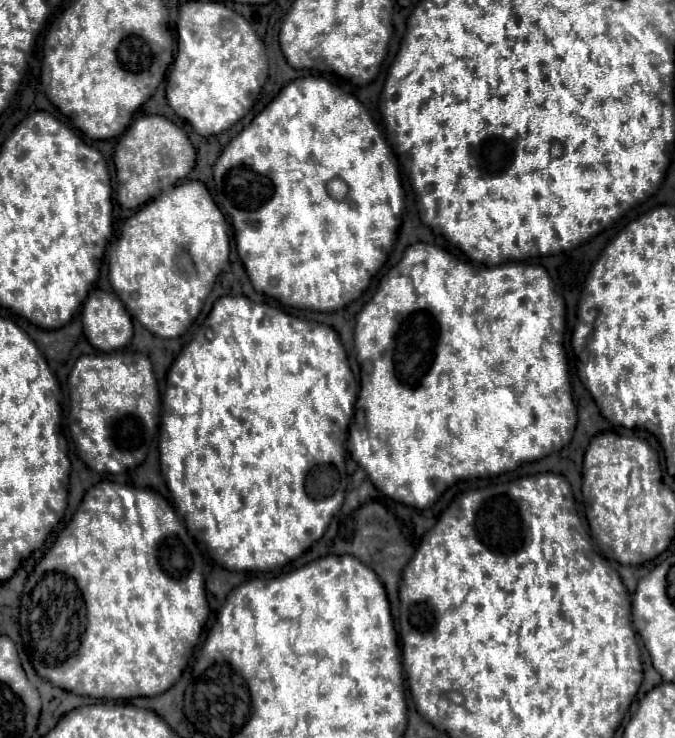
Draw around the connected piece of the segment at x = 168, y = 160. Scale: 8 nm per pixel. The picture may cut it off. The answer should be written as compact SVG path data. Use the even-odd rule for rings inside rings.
M139 116L135 118L127 132L119 138L115 146L115 168L117 168L117 200L123 208L137 208L151 200L161 188L173 186L183 180L193 164L195 150L187 138L187 134L175 126L165 116Z

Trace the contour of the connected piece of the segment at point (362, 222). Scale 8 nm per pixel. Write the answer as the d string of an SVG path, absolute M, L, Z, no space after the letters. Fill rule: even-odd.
M307 76L307 78L297 78L297 80L289 82L279 92L279 96L273 102L269 102L263 108L263 112L259 112L253 118L253 122L245 128L245 132L235 136L225 146L225 150L221 152L221 156L219 156L217 164L215 164L213 176L215 176L215 184L217 184L217 198L221 202L221 206L223 206L223 210L231 218L231 225L233 230L235 230L237 252L239 252L241 262L245 264L245 270L247 270L247 276L249 276L253 288L257 292L263 292L263 294L271 296L271 298L277 298L281 304L289 304L289 306L295 306L295 308L317 310L317 312L335 312L339 308L347 306L349 302L357 300L365 292L365 288L369 286L373 276L385 264L385 260L387 260L387 256L389 256L389 252L393 248L393 242L397 239L400 216L402 215L400 212L404 207L397 160L393 152L391 152L391 148L387 146L384 134L371 120L371 116L365 106L355 96L347 94L345 90L341 90L339 86L331 84L325 78ZM333 178L341 178L343 182L347 182L349 194L347 194L345 200L335 200L335 198L329 196L327 184Z

